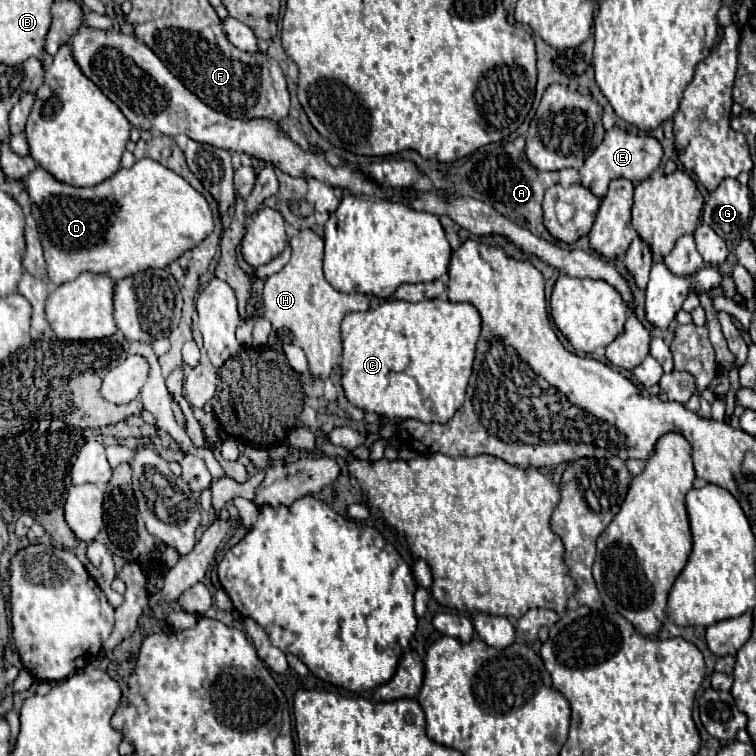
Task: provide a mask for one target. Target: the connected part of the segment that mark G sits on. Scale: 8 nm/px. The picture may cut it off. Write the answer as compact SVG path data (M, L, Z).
M724 178L704 204L702 222L708 224L726 242L742 240L750 224L750 190L736 178Z

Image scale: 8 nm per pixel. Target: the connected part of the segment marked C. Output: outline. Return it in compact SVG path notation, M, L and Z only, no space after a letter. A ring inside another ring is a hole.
M388 300L368 312L348 314L342 320L342 388L346 398L366 410L384 418L416 418L422 422L448 422L454 412L464 404L464 392L472 376L472 364L476 356L476 340L480 336L480 314L472 304L450 302L450 300L424 300L424 302L402 302Z

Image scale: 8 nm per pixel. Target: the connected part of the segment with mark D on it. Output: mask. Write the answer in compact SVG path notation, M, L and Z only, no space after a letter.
M152 158L138 160L130 170L120 168L112 178L92 188L62 184L38 166L28 174L28 180L24 178L24 186L40 228L52 286L74 280L86 270L122 280L148 268L166 268L214 230L208 200L182 176Z

